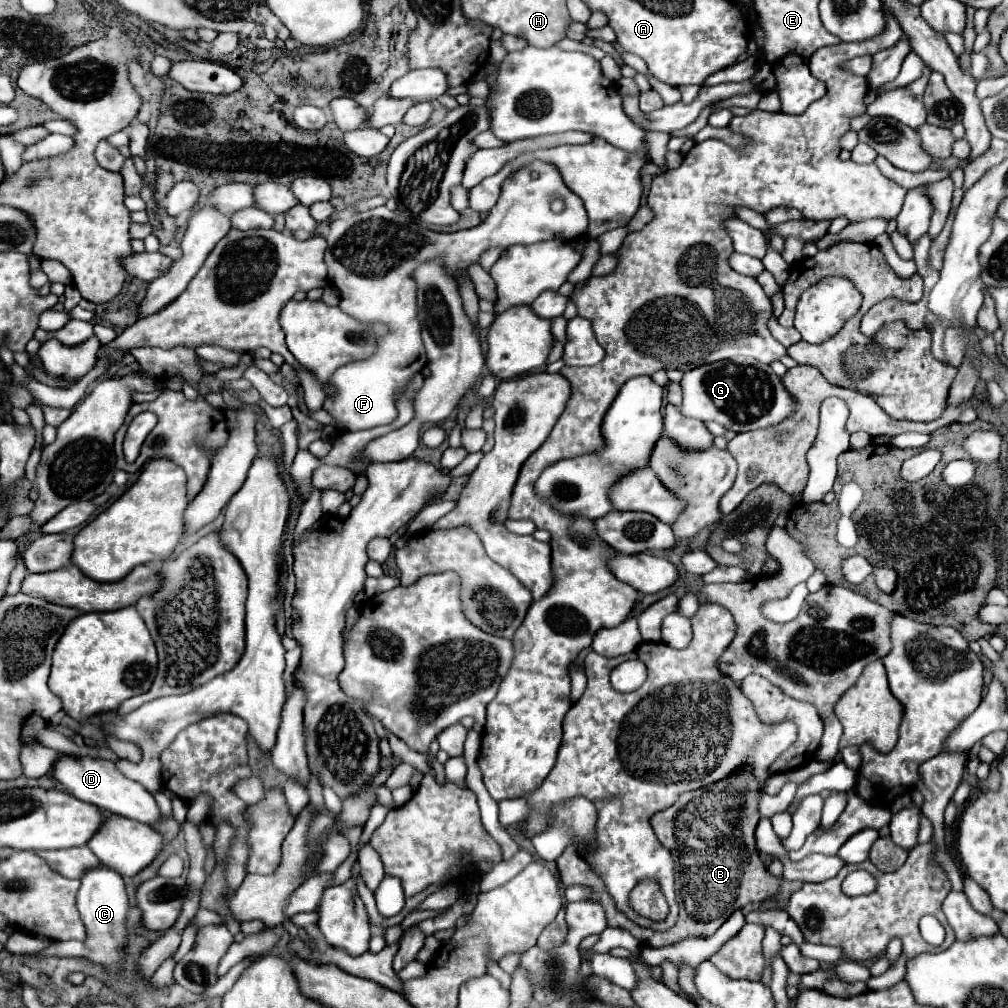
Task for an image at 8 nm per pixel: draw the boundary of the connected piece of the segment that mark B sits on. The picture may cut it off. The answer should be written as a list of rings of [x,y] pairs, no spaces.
[[[742,765],[736,773],[722,779],[720,783],[682,793],[672,807],[652,817],[652,827],[658,839],[662,841],[662,845],[668,845],[668,851],[674,857],[694,855],[692,857],[694,865],[674,865],[680,915],[676,925],[668,931],[648,929],[646,933],[646,929],[634,925],[628,917],[624,917],[624,913],[618,913],[618,909],[614,909],[610,893],[606,893],[606,885],[598,875],[594,875],[594,871],[588,865],[584,865],[582,857],[574,851],[574,847],[568,847],[564,857],[556,861],[560,869],[560,879],[566,887],[568,885],[590,887],[594,891],[592,901],[602,903],[606,909],[608,927],[620,927],[630,931],[642,945],[664,947],[692,935],[708,937],[724,921],[728,921],[730,913],[746,907],[748,903],[762,903],[778,889],[778,881],[766,873],[756,847],[756,825],[760,821],[758,801],[762,793],[764,789],[760,781],[754,777],[750,765]]]

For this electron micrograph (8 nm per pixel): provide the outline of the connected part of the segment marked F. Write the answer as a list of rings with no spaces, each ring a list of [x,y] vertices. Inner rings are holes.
[[[532,161],[530,165],[522,167],[518,173],[512,173],[502,183],[502,193],[498,197],[498,203],[494,205],[494,209],[490,209],[488,217],[480,225],[476,225],[468,231],[464,229],[464,231],[456,231],[456,233],[436,233],[436,231],[430,231],[430,229],[418,225],[416,221],[410,221],[408,217],[404,217],[396,211],[390,211],[388,207],[374,207],[374,209],[356,213],[348,219],[334,219],[330,223],[330,233],[326,237],[328,249],[326,249],[324,261],[328,265],[328,281],[332,285],[336,285],[336,289],[340,291],[340,309],[360,321],[368,321],[368,323],[382,321],[392,329],[386,337],[382,337],[378,351],[370,359],[348,363],[334,373],[332,385],[336,387],[336,397],[332,401],[324,401],[324,409],[336,419],[338,433],[370,429],[376,425],[392,423],[398,417],[398,411],[396,411],[398,393],[402,393],[412,383],[414,375],[426,367],[426,349],[424,349],[421,335],[422,324],[416,317],[418,283],[412,277],[414,269],[420,263],[426,263],[432,259],[442,259],[446,265],[446,271],[450,275],[454,275],[454,281],[458,281],[458,277],[468,277],[470,265],[480,263],[482,253],[486,253],[488,249],[508,247],[514,243],[538,243],[538,241],[546,241],[552,237],[576,241],[586,235],[586,227],[588,227],[588,217],[586,217],[582,199],[566,187],[558,169],[554,169],[554,165],[544,163],[544,161]],[[550,195],[558,195],[564,199],[566,207],[562,213],[550,211]]]

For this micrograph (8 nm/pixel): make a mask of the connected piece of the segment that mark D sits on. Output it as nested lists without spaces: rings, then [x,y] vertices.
[[[60,757],[54,765],[54,779],[58,779],[70,795],[90,805],[102,805],[104,811],[124,815],[134,821],[142,821],[146,825],[156,825],[162,821],[162,811],[154,797],[138,783],[124,777],[112,761],[92,759],[92,757]]]

